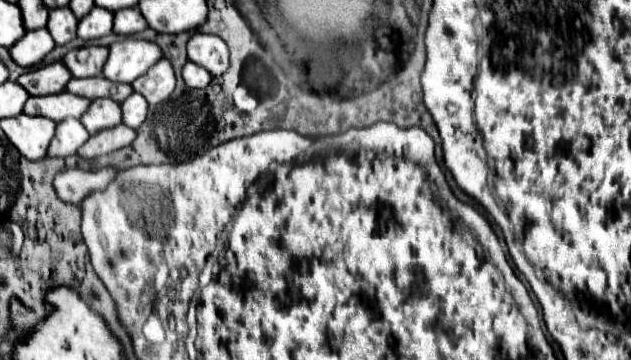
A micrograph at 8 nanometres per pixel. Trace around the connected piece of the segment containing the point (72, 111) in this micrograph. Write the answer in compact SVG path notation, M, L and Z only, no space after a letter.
M62 91L56 95L30 97L24 105L24 113L26 115L44 115L44 117L52 115L50 119L54 119L58 123L58 121L64 121L68 117L80 119L86 113L90 103L92 101L88 97L80 97L80 95Z

